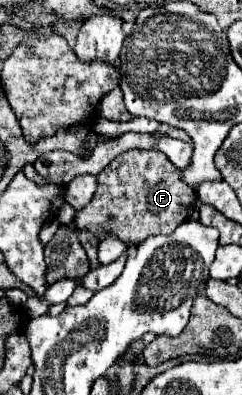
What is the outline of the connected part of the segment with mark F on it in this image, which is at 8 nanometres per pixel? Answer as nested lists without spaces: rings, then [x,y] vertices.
[[[133,149],[121,153],[97,175],[97,181],[99,181],[99,185],[97,185],[97,191],[95,191],[91,203],[75,215],[77,229],[87,229],[95,237],[99,237],[99,235],[103,235],[103,231],[107,231],[107,235],[113,235],[113,237],[121,239],[123,243],[135,243],[135,247],[139,243],[143,243],[143,239],[147,239],[149,235],[175,231],[175,227],[179,223],[187,221],[187,211],[195,201],[195,191],[181,179],[181,169],[177,169],[167,159],[167,155],[163,155],[162,152],[155,149]]]

